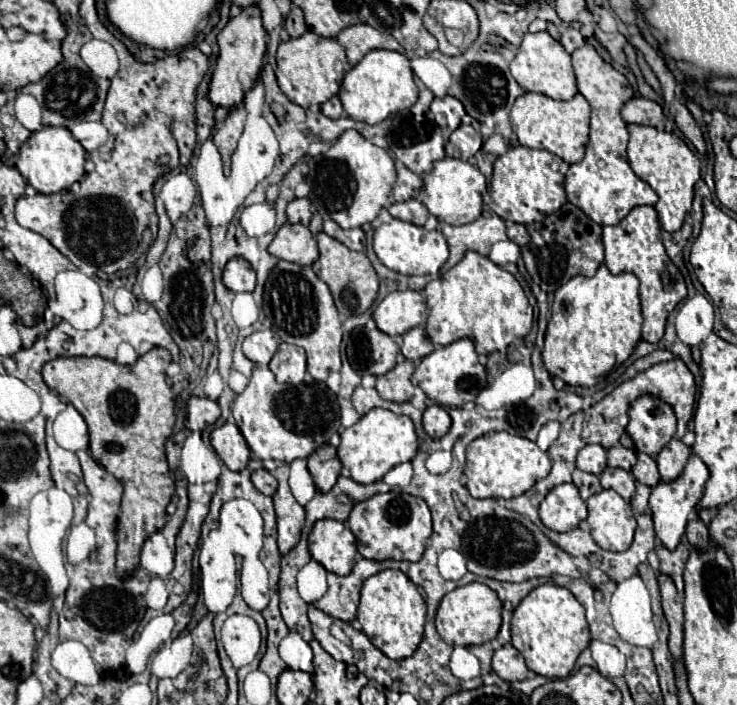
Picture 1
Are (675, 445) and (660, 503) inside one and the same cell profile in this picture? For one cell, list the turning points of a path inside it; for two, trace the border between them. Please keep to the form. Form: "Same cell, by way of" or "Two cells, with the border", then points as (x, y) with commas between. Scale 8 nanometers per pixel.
Two cells, with the border (660, 482), (669, 484), (671, 481), (675, 481), (685, 470), (685, 465), (688, 463), (692, 453)

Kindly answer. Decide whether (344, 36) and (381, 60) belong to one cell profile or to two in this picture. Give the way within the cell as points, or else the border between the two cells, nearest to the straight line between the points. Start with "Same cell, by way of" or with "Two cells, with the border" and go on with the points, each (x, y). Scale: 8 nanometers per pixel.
Two cells, with the border (352, 66), (357, 65), (369, 51), (374, 51), (375, 49), (386, 49), (404, 53)

